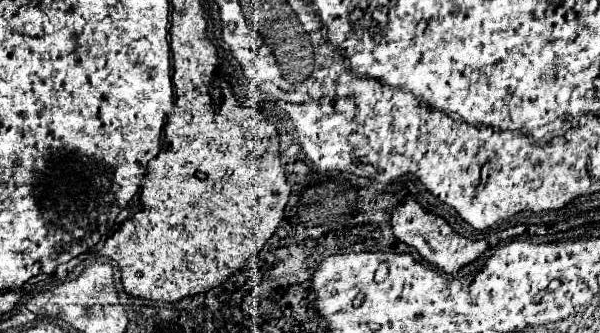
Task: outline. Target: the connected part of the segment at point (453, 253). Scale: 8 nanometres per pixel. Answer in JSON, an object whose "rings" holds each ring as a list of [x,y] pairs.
{"rings":[[[410,196],[406,198],[406,202],[400,204],[400,208],[396,208],[396,212],[392,216],[392,230],[398,240],[402,240],[408,246],[414,246],[422,258],[426,258],[434,266],[442,268],[446,274],[456,274],[460,268],[474,262],[480,254],[484,254],[488,250],[486,240],[468,240],[468,238],[456,234],[444,218],[436,216],[432,212],[426,212]]]}

